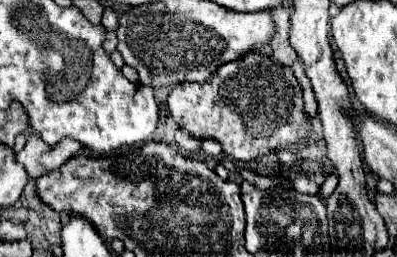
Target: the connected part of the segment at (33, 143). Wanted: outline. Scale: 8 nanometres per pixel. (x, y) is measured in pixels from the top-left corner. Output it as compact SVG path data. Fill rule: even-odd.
M30 134L26 140L26 146L20 150L20 156L16 154L16 160L24 164L30 178L38 178L46 172L60 168L66 160L70 160L80 150L82 150L82 144L78 144L78 140L66 138L62 140L62 144L56 144L54 148L50 148L44 140L40 140L40 136Z

